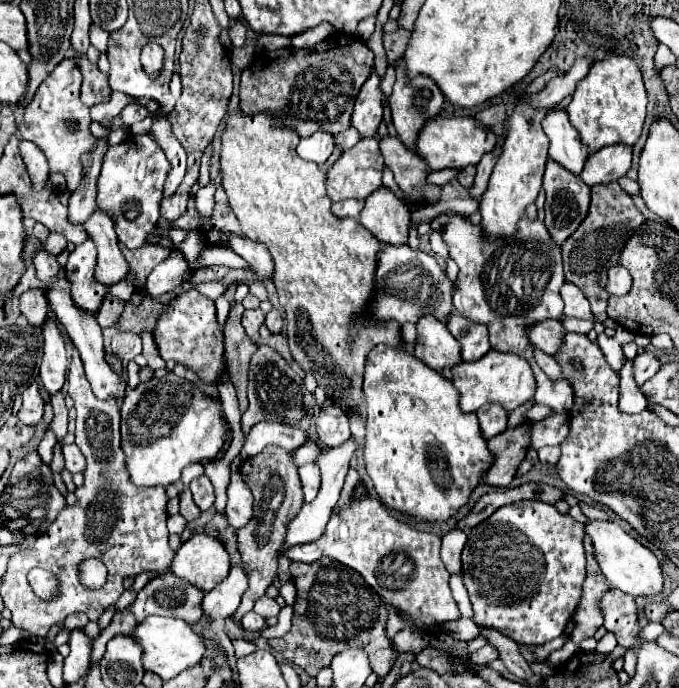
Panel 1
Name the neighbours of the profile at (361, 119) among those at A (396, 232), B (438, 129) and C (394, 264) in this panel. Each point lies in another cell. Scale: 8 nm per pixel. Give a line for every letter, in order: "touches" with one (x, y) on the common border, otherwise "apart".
A: apart
B: apart
C: apart

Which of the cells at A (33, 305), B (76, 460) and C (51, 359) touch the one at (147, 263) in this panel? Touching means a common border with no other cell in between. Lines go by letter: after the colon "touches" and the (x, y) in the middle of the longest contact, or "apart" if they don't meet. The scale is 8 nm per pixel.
A: apart
B: apart
C: apart

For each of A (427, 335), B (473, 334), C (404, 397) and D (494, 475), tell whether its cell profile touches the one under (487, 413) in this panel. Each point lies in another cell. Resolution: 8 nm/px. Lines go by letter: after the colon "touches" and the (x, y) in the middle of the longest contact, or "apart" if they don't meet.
A: apart
B: apart
C: touches (479, 427)
D: touches (497, 434)

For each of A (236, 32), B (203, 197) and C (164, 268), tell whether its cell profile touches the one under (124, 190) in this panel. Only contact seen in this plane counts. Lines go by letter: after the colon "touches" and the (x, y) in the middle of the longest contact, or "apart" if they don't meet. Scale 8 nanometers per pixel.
A: apart
B: apart
C: apart

